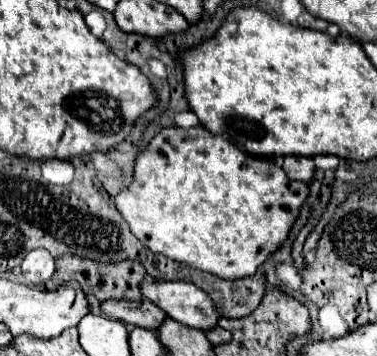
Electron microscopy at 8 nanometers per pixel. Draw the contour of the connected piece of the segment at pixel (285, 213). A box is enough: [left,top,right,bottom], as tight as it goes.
[115,127,309,281]

